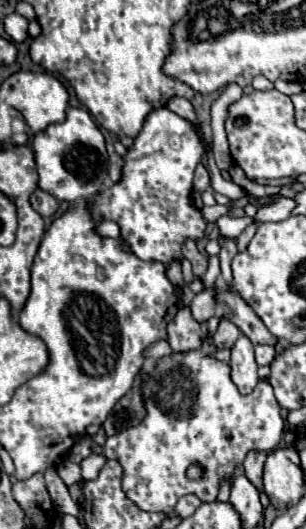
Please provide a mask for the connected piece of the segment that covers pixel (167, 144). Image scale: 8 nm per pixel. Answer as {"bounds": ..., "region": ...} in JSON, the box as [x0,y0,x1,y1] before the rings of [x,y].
{"bounds":[91,109,205,265],"region":[[[155,109],[147,115],[141,133],[125,155],[121,183],[99,191],[91,201],[91,211],[101,219],[119,223],[121,237],[129,243],[131,253],[145,261],[161,261],[165,265],[181,257],[185,239],[201,239],[205,221],[191,203],[193,171],[205,155],[199,127],[169,111]]]}

